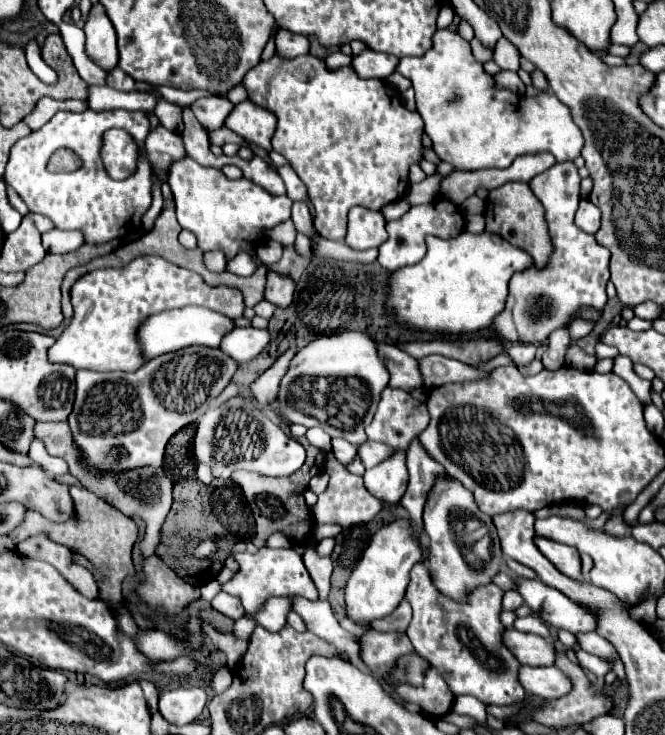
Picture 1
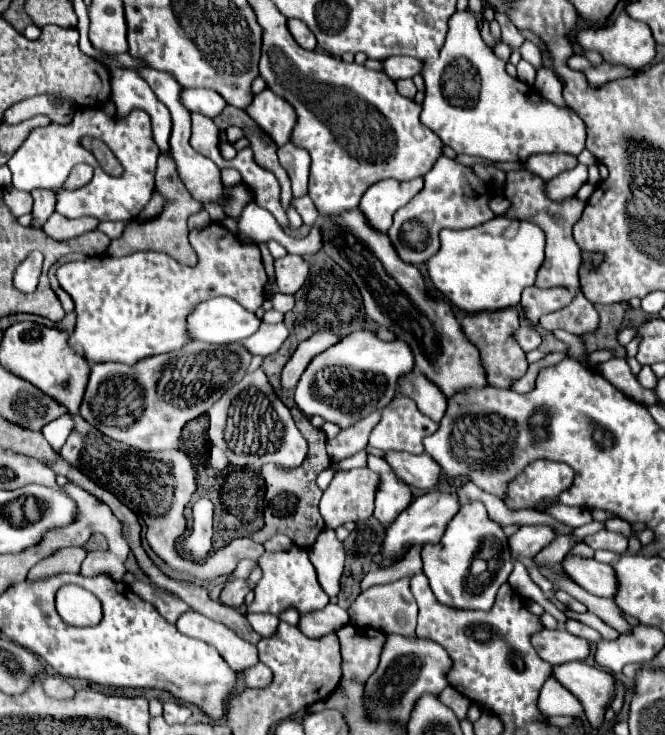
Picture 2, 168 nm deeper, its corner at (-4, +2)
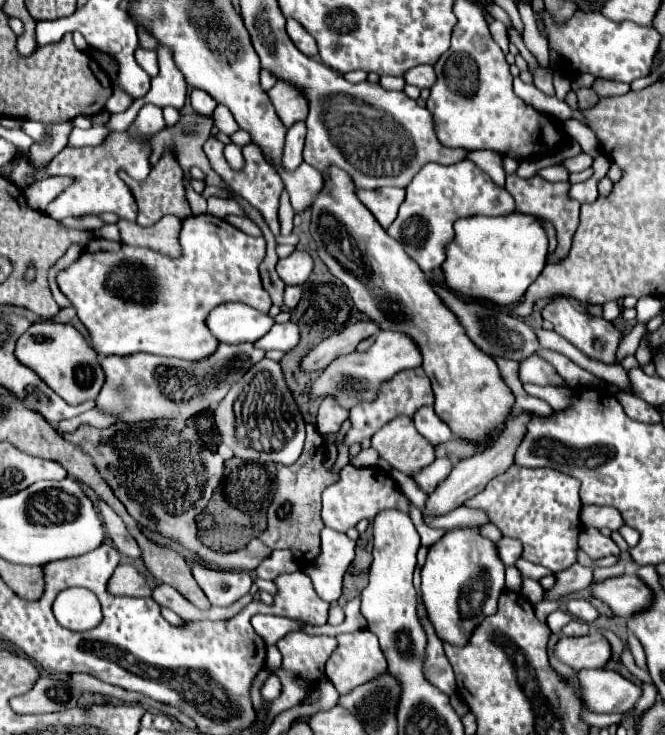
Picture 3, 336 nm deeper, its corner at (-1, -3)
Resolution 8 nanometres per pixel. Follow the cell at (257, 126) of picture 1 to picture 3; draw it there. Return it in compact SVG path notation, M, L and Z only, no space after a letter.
M278 81L268 91L268 97L276 109L276 115L280 117L280 121L284 123L286 129L290 129L294 123L306 119L308 107L306 107L304 95L296 87L292 87L284 81Z

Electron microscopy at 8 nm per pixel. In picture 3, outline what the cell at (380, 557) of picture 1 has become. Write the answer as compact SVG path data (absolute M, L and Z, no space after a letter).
M520 415L516 419L510 419L506 429L504 429L504 435L492 445L488 447L484 453L478 453L474 457L468 457L468 459L462 459L454 465L452 473L436 487L436 491L426 499L426 505L424 505L424 517L442 517L450 511L454 511L456 507L464 505L470 497L474 497L476 493L480 493L486 483L504 473L510 465L512 465L512 457L514 457L514 451L516 451L516 445L520 443L520 437L524 437L524 425L528 423L528 415Z

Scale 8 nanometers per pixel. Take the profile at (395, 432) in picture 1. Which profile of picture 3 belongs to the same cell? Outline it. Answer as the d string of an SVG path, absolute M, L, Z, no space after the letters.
M394 417L372 437L372 447L394 469L412 475L416 469L432 463L434 447L414 429L410 417Z

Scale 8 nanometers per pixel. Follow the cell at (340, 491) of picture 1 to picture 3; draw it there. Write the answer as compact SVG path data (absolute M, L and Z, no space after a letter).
M346 465L340 471L340 479L328 485L322 493L322 521L334 531L348 531L362 519L372 521L380 509L400 509L408 513L408 499L396 487L394 479L380 467Z

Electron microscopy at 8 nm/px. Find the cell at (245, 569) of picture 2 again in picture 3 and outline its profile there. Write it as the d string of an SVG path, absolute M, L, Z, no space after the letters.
M274 549L266 559L262 559L260 567L254 569L256 577L260 579L274 579L280 573L292 573L298 571L298 563L294 561L292 553L286 549Z

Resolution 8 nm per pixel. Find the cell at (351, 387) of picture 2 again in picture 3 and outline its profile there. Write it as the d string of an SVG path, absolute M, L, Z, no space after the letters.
M380 331L374 345L368 351L364 353L352 351L348 355L340 355L338 359L334 359L322 371L322 375L318 375L318 379L312 383L310 393L314 399L332 395L340 407L352 409L354 405L360 405L360 403L372 403L382 383L390 381L396 373L404 369L414 369L414 367L420 367L420 351L416 349L416 345L412 345L410 337L404 337L404 333Z

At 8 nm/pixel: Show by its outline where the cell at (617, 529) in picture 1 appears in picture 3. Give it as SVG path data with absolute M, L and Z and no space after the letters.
M584 529L578 537L578 547L590 555L592 561L608 555L620 555L620 549L610 537L604 537L598 529Z

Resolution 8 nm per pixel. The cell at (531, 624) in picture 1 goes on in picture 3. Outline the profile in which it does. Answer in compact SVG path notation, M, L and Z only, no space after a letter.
M552 611L550 615L548 615L548 619L546 619L546 623L548 623L548 627L552 629L552 633L558 633L560 635L560 631L562 631L562 627L570 621L572 617L568 615L568 613L564 613L564 611Z

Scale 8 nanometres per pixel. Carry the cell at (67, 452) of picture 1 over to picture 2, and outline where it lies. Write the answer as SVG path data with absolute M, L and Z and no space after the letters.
M75 416L75 428L69 434L65 446L61 448L61 456L67 462L79 466L87 476L91 476L91 480L107 488L127 508L131 508L147 524L147 540L153 552L161 556L171 568L187 572L191 580L207 582L219 576L229 576L237 568L239 560L258 560L265 552L264 546L251 540L251 537L233 540L231 544L217 550L204 562L191 562L175 550L177 538L187 528L183 510L189 504L193 492L197 490L195 464L183 450L173 448L167 452L139 452L137 448L127 448L127 444L119 444L103 436L97 428L91 428L91 424L87 424L81 416Z

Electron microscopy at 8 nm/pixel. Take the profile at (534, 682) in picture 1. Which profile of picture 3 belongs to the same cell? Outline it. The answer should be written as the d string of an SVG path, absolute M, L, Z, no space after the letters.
M608 669L578 671L578 687L584 709L592 713L626 713L642 695L642 687Z

